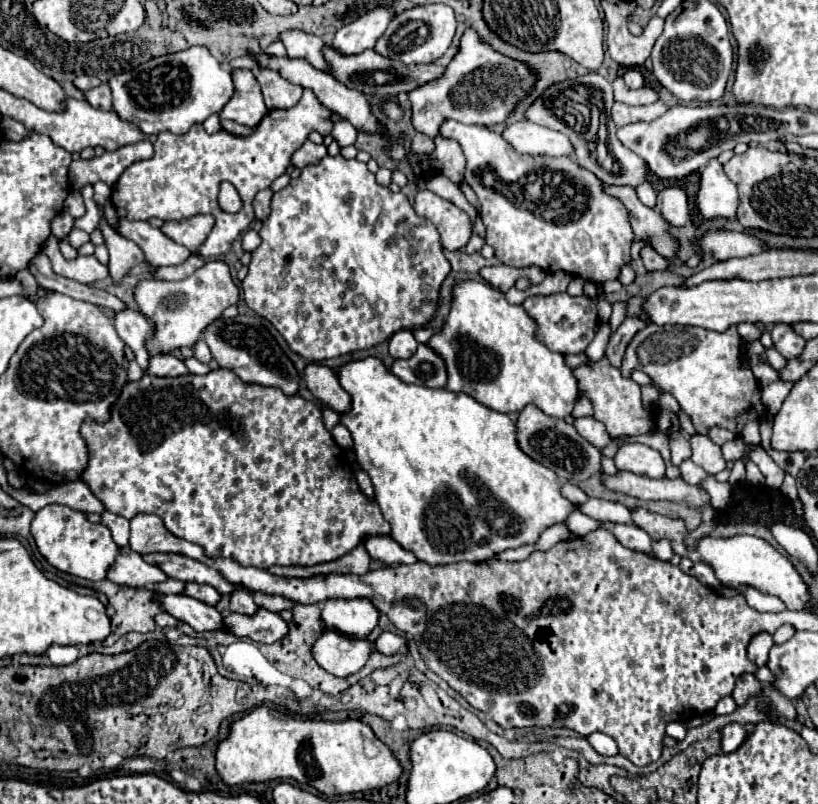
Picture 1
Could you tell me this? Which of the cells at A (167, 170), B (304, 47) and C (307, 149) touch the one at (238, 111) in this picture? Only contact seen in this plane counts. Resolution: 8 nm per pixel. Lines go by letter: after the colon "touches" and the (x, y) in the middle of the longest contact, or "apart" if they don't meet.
A: touches (262, 118)
B: apart
C: apart

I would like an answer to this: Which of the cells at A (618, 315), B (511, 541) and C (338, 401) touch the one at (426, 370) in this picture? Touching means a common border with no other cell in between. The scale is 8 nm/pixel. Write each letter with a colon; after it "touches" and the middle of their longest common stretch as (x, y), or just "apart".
A: apart
B: touches (412, 383)
C: apart

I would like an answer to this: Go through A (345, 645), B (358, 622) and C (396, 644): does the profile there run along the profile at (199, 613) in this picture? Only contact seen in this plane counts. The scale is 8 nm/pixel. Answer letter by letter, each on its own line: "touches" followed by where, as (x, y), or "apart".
A: apart
B: apart
C: apart

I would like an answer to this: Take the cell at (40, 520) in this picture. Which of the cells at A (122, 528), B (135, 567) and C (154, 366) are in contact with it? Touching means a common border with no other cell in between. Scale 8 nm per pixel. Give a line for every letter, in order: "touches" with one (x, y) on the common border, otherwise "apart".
A: touches (110, 533)
B: touches (114, 564)
C: apart

